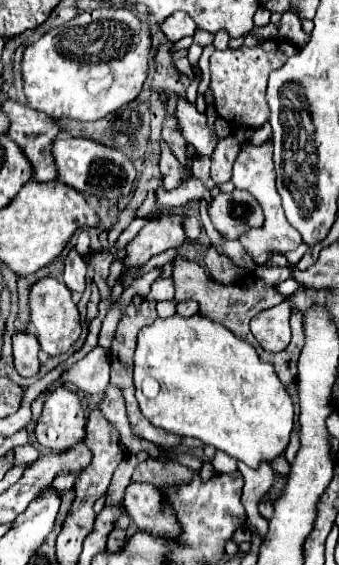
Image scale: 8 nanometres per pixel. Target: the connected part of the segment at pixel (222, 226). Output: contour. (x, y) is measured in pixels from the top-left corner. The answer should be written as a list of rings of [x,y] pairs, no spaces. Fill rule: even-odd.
[[[234,190],[230,194],[220,192],[208,208],[210,220],[220,234],[228,240],[236,240],[250,228],[258,228],[264,222],[258,200],[246,190]]]

